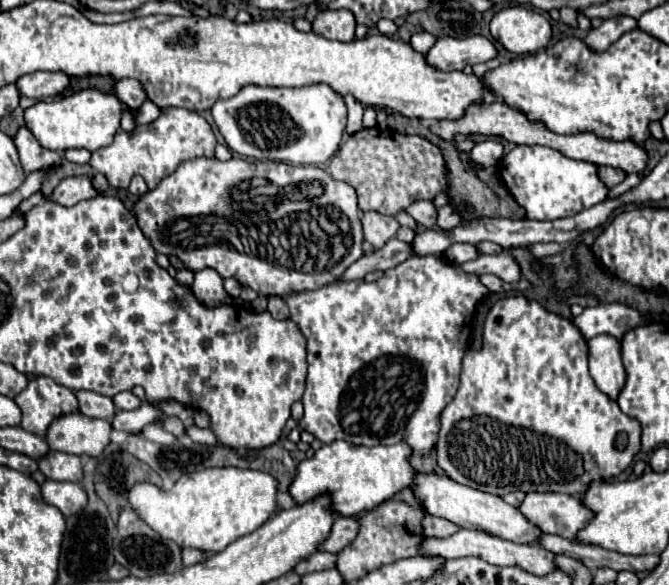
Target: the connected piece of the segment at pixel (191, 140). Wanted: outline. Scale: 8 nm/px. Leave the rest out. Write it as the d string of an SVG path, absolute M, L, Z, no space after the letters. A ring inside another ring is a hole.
M167 106L161 108L159 118L151 124L135 128L133 132L119 130L109 146L93 152L89 164L93 166L93 170L105 174L113 188L127 188L135 174L141 174L147 186L153 188L157 186L157 182L161 182L161 178L169 176L183 160L193 160L199 156L213 158L215 146L215 134L201 114L185 108Z

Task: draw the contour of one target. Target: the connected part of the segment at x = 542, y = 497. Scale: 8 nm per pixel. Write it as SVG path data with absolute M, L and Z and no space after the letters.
M529 492L517 510L539 530L577 542L575 534L593 518L579 496L559 492Z

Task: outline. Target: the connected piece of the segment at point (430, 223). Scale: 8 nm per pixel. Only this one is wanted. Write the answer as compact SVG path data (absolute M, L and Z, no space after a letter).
M417 200L407 208L407 212L415 218L415 222L423 224L425 228L435 228L437 224L437 208L431 200Z

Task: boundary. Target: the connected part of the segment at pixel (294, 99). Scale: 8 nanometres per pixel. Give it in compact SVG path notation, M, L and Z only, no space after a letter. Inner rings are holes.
M249 84L239 94L217 100L211 116L227 146L247 158L279 160L289 164L323 164L339 148L347 126L345 102L331 86L309 84L301 88L261 88Z

